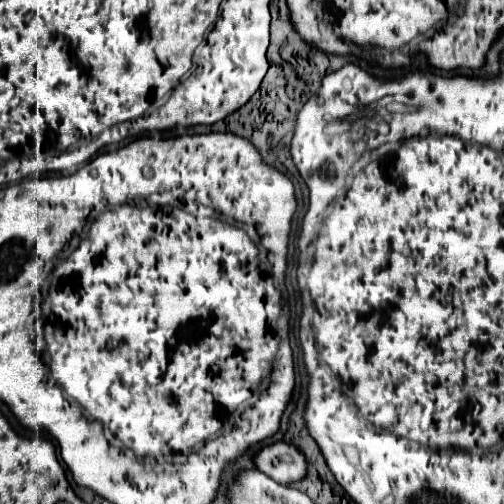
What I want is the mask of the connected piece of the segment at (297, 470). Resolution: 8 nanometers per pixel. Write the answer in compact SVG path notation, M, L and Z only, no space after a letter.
M275 442L263 448L255 456L255 464L261 472L279 484L301 482L309 474L309 462L305 454L287 442Z

